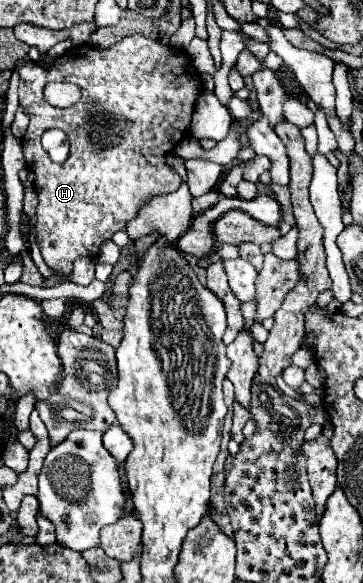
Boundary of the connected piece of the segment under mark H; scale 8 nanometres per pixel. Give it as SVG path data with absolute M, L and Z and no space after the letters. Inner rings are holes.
M133 34L111 48L75 46L59 56L53 66L41 68L27 60L19 64L19 104L29 116L29 128L23 142L23 154L27 166L35 172L35 192L39 196L37 206L37 236L39 250L47 266L63 276L69 276L73 262L79 256L95 260L99 246L113 238L115 232L125 230L125 224L137 214L137 208L155 194L169 194L181 186L179 174L167 166L165 158L173 152L181 138L189 132L191 114L195 100L201 94L201 76L191 64L191 58L177 48L165 46L143 34ZM47 82L75 82L81 88L83 102L69 108L55 108L43 98ZM47 128L61 128L69 138L69 158L61 164L51 162L47 152L41 148L41 134Z

